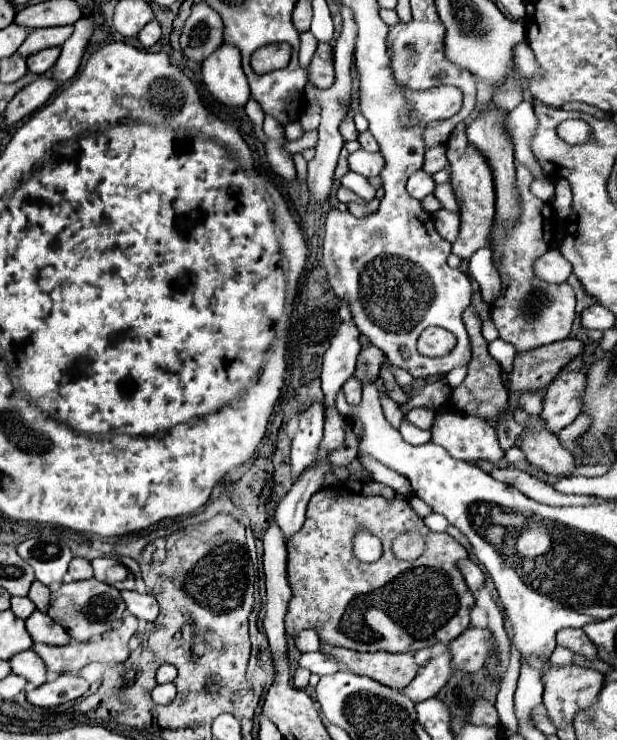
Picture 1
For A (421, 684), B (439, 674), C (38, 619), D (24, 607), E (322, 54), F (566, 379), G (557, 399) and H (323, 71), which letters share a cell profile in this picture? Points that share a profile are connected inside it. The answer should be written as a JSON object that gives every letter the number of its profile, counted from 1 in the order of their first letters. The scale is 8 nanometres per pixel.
{"A":1,"B":1,"C":2,"D":3,"E":4,"F":5,"G":5,"H":4}

